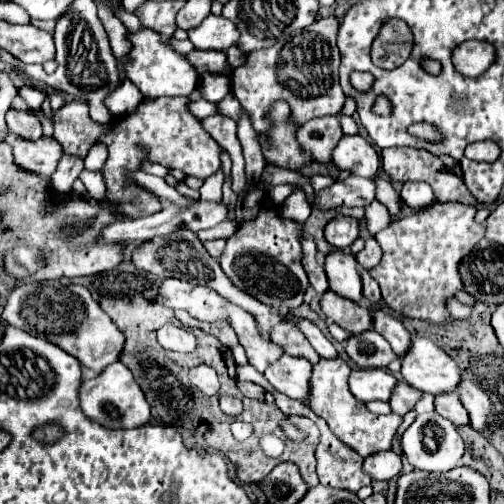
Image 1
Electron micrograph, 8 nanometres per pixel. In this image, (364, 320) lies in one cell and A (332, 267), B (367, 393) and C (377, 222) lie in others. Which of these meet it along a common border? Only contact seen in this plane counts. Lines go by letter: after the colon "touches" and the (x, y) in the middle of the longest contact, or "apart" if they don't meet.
A: touches (345, 297)
B: apart
C: apart

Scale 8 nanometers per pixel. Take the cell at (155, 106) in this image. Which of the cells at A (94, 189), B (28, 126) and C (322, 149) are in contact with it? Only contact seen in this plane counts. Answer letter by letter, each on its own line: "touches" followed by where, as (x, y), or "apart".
A: touches (105, 183)
B: apart
C: apart

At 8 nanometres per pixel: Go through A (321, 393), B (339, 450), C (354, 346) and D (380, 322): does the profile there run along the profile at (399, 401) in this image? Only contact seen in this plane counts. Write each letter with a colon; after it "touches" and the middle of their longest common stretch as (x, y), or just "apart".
A: touches (397, 413)
B: apart
C: apart
D: apart

